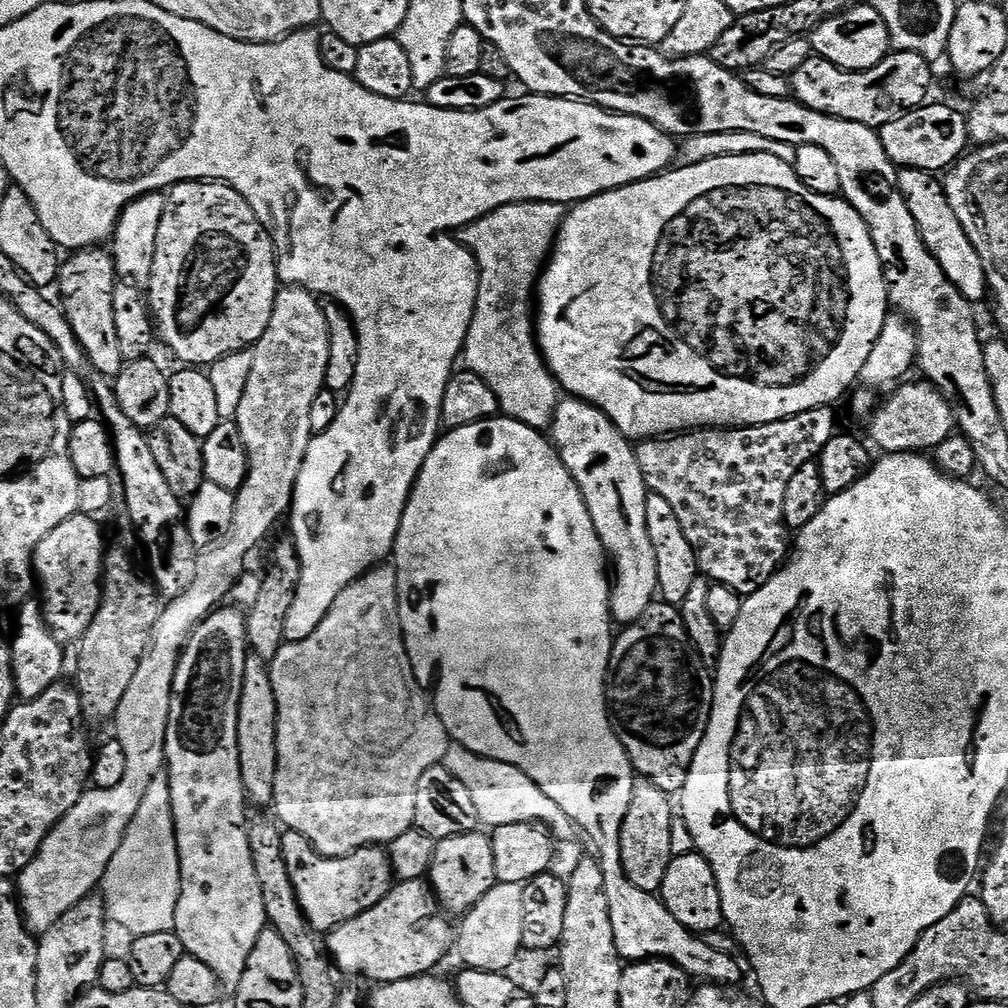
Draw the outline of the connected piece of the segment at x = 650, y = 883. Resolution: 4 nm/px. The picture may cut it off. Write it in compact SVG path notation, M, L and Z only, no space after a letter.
M647 782L637 783L632 791L630 806L624 820L620 821L620 853L622 866L634 882L644 892L659 893L662 878L673 858L671 832L674 823L674 804L669 793L658 790L658 786Z

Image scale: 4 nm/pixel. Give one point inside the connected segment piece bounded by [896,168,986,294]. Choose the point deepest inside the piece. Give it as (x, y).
(924, 191)

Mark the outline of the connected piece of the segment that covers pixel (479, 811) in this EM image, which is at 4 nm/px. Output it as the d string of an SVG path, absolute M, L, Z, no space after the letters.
M449 743L442 761L442 767L466 788L474 804L476 819L485 829L498 826L510 826L510 822L526 822L527 824L543 824L553 837L561 838L574 828L574 821L552 801L518 766L510 766L506 762L491 760L485 756L466 750L461 744Z

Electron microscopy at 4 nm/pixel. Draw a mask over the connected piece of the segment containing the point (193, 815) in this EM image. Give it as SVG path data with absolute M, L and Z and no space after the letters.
M221 606L193 629L174 674L164 743L166 783L180 859L180 897L174 914L174 930L178 938L182 938L185 953L198 958L198 962L206 962L206 966L218 974L221 989L228 994L238 990L250 950L254 950L254 942L258 942L264 929L269 927L266 906L262 906L262 889L254 874L254 858L250 858L250 816L244 813L246 797L239 776L238 710L250 653L244 618L245 613L239 607Z

